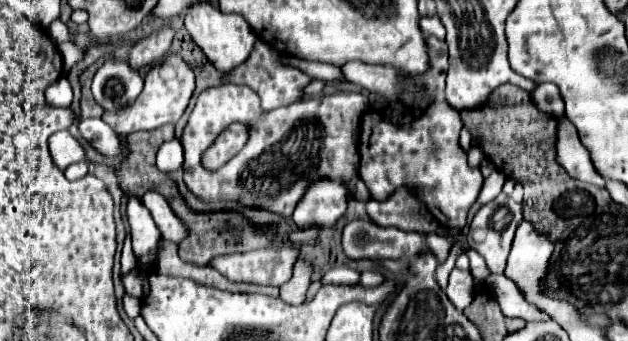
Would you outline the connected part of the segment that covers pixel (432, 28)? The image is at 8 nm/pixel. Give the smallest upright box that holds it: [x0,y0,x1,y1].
[419,17,444,39]

